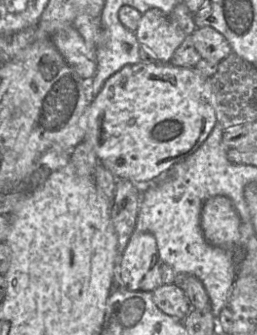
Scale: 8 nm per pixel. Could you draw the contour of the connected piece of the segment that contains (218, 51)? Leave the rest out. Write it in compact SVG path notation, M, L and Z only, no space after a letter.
M197 27L190 35L202 60L217 63L233 53L226 38L210 27Z

